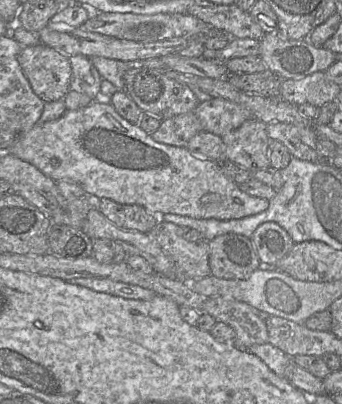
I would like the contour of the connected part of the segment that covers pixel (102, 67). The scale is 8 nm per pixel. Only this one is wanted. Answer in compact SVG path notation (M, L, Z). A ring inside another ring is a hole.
M91 57L90 59L100 73L102 79L111 82L120 91L124 89L124 74L129 69L147 67L157 69L162 73L170 69L163 63L161 58L126 62L104 57Z

